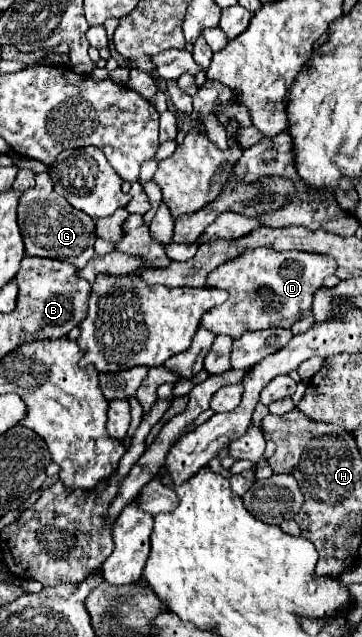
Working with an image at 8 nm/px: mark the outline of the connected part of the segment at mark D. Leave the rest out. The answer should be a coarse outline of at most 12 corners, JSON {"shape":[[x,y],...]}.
{"shape":[[245,251],[206,279],[229,299],[201,327],[291,329],[337,267],[311,251]]}

